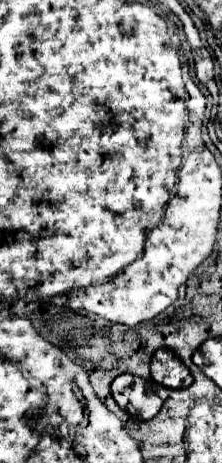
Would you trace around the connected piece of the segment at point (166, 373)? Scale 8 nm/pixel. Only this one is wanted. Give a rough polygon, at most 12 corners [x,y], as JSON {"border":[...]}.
{"border":[[167,349],[151,361],[155,383],[185,389],[193,377],[185,363]]}

